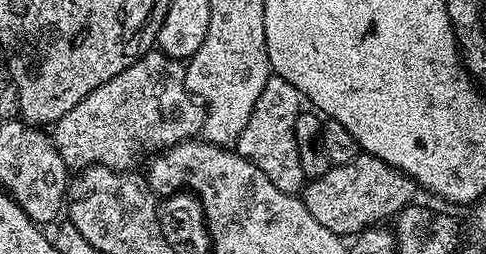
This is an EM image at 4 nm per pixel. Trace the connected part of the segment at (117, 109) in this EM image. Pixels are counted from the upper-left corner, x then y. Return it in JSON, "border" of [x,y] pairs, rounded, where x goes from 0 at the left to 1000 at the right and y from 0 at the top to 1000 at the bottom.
{"border":[[[317,189],[282,228],[278,252],[253,268],[245,299],[220,315],[169,402],[154,409],[154,425],[146,425],[146,441],[121,469],[105,512],[109,567],[144,673],[177,669],[183,654],[263,669],[288,614],[290,591],[329,598],[403,547],[422,484],[422,425],[385,346],[381,268],[383,248],[374,232],[354,228]]]}

